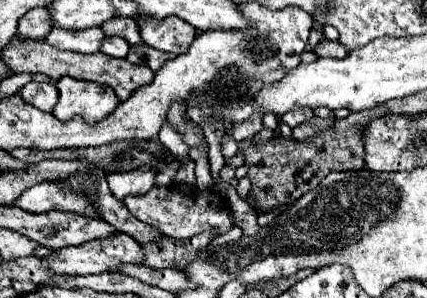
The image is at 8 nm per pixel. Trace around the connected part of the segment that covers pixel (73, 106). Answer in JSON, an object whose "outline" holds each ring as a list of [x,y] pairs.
{"outline":[[[61,77],[57,81],[57,89],[59,103],[55,105],[53,115],[59,121],[69,121],[73,115],[81,115],[85,121],[97,123],[111,115],[119,105],[119,99],[111,87],[93,81]]]}

